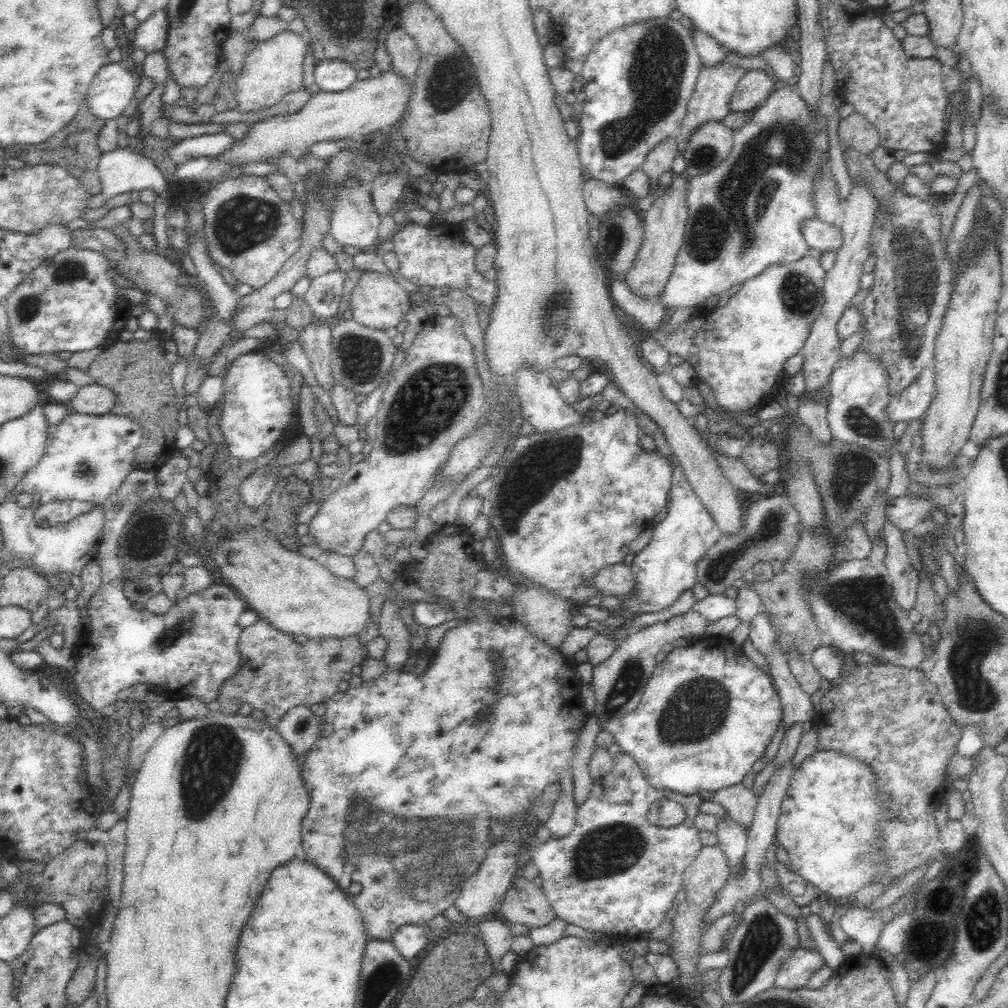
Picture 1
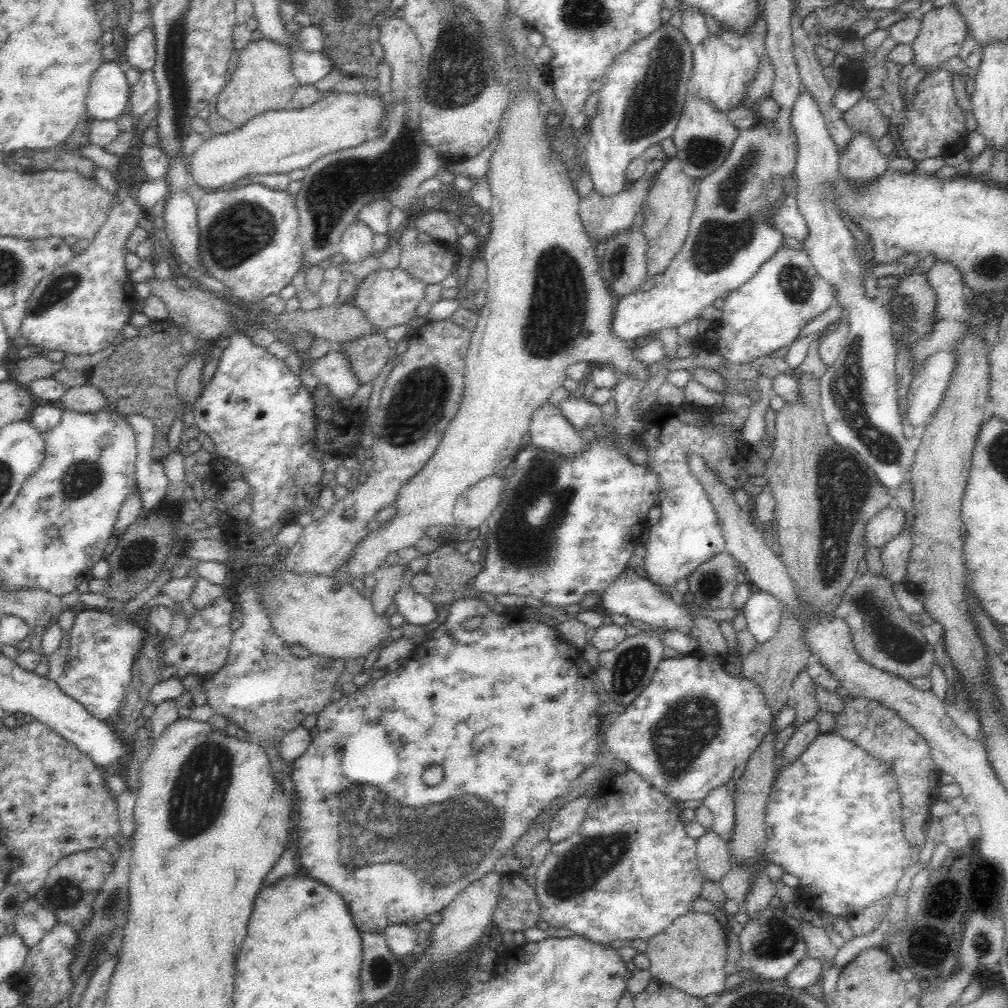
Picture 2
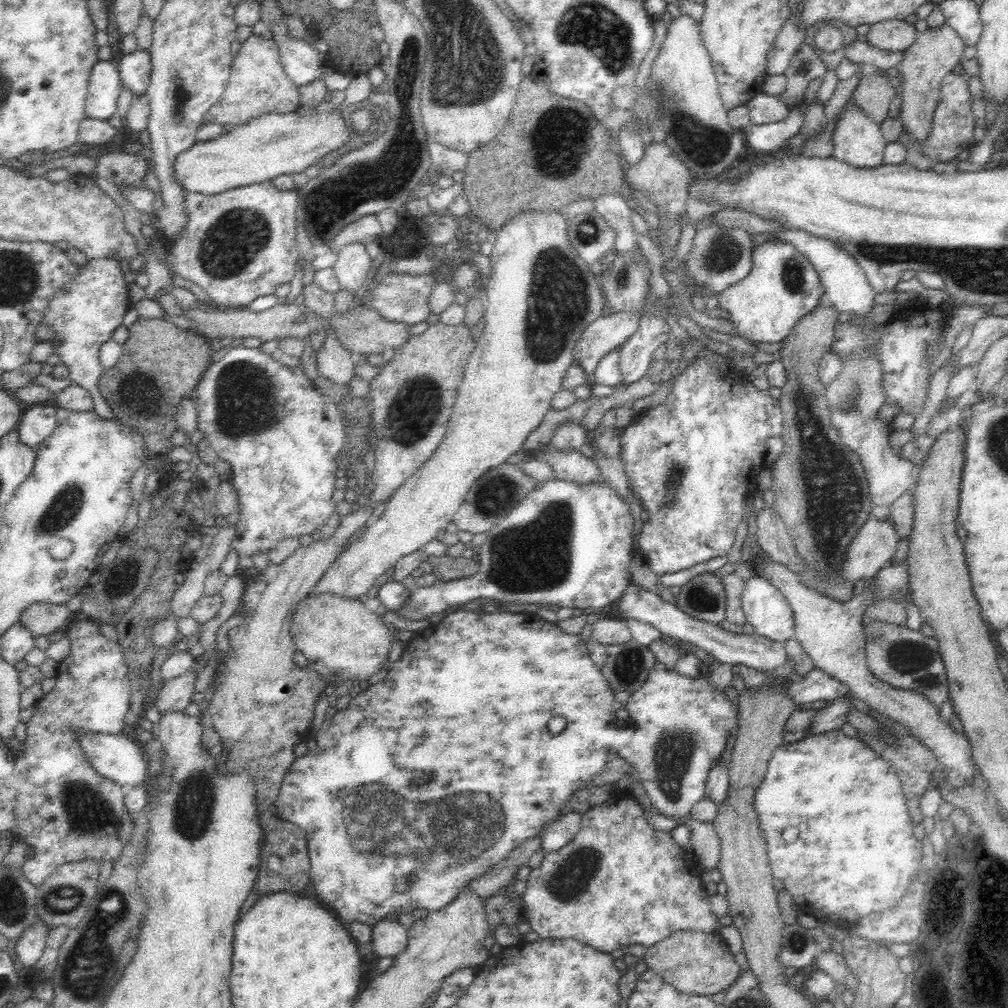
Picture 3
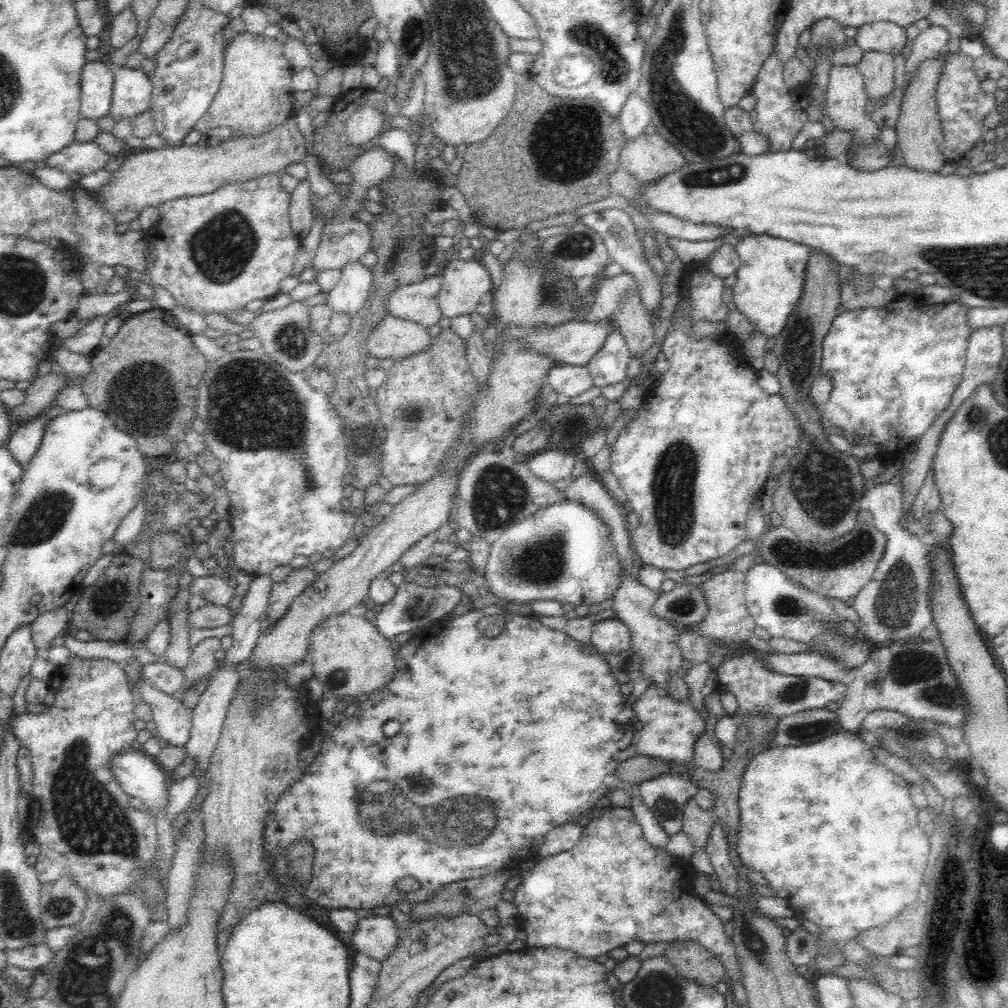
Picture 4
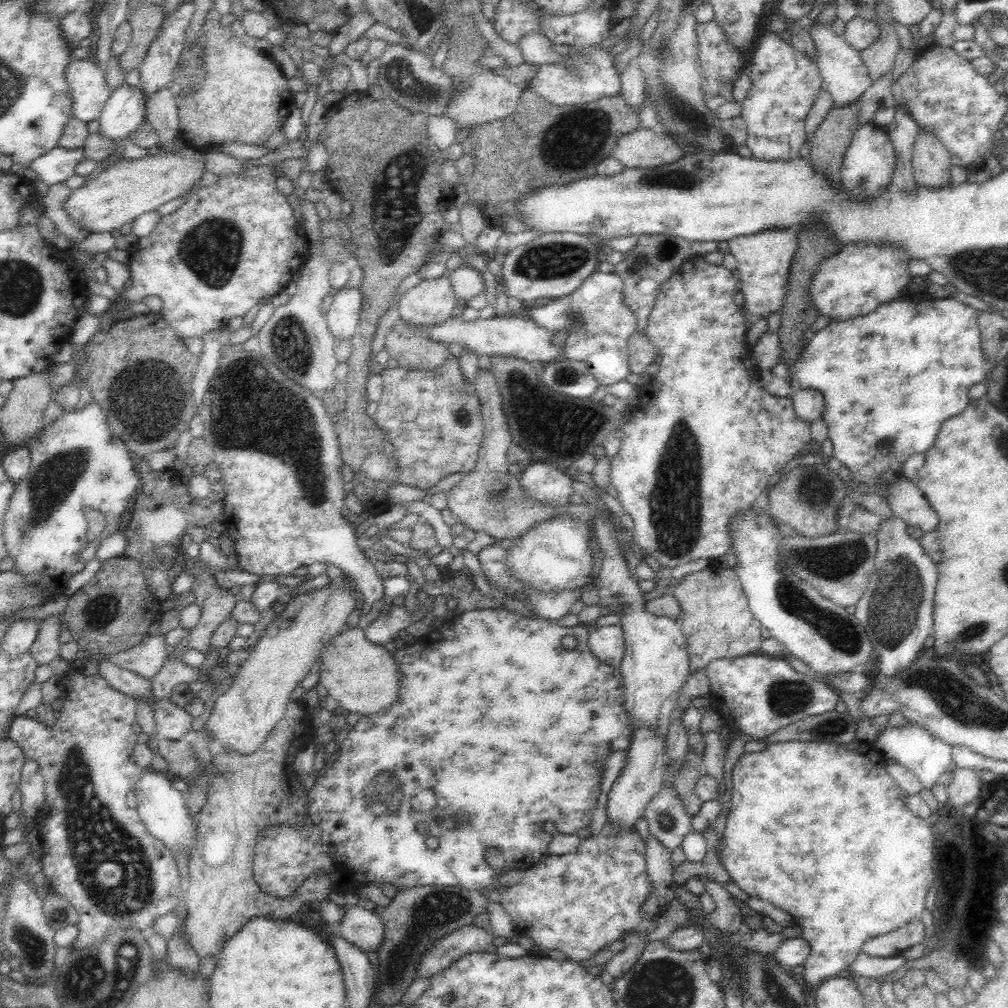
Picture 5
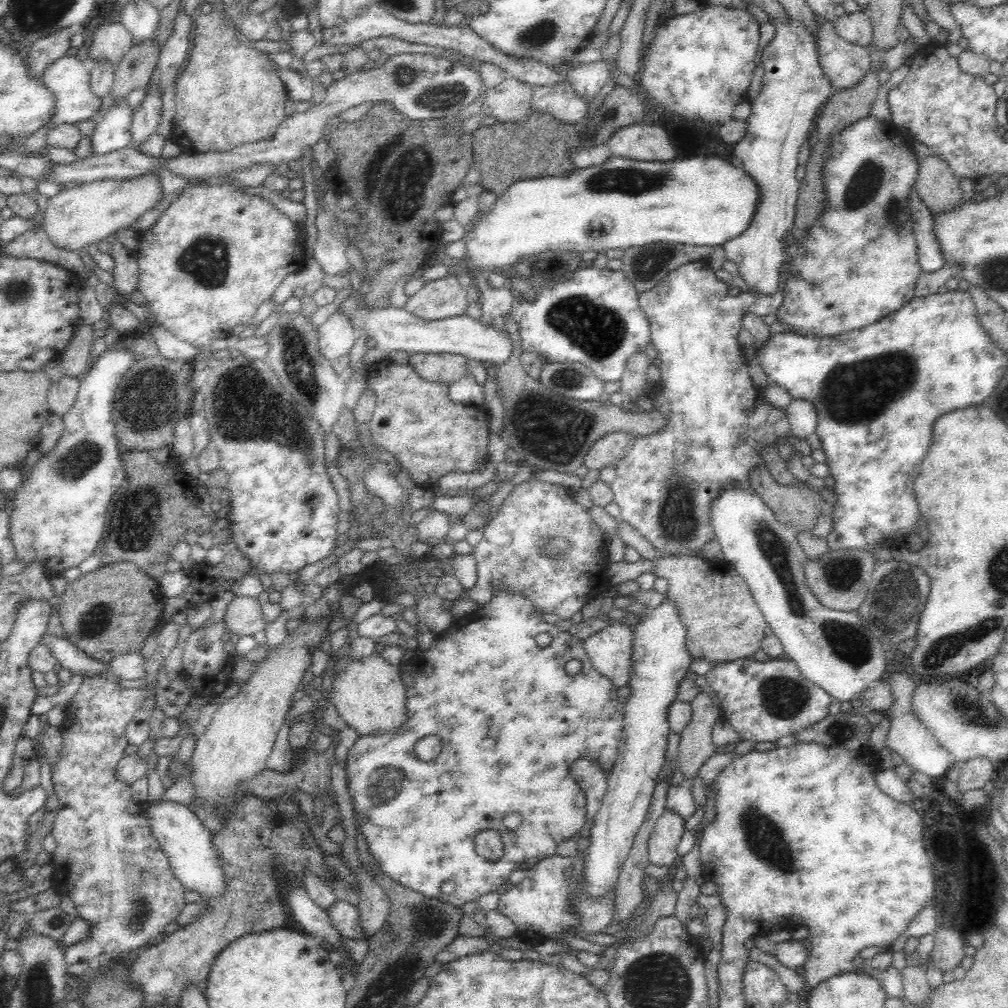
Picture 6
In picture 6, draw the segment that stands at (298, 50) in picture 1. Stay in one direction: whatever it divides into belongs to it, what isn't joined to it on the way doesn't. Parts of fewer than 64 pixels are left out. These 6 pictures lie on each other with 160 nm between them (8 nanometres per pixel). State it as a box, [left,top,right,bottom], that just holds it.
[174,13,289,152]

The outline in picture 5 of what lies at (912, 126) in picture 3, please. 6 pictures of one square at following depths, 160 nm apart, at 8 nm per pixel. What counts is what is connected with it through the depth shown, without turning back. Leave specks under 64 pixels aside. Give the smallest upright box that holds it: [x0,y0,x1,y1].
[913,129,952,189]

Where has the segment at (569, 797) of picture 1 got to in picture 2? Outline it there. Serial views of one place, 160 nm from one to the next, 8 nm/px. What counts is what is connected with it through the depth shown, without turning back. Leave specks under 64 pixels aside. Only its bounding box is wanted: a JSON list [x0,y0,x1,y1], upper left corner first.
[547,793,594,844]

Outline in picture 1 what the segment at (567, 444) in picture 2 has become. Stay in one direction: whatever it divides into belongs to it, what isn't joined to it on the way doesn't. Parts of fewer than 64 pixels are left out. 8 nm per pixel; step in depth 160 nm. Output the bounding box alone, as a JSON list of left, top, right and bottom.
[516,368,585,434]

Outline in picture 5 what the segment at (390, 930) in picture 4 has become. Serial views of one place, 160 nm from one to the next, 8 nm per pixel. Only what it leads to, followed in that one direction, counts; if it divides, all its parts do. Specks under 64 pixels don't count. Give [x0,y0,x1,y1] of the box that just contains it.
[338,905,384,951]

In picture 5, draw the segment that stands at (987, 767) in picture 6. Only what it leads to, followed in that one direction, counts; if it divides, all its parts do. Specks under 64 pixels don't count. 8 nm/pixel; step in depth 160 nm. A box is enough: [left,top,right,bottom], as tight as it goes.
[947,768,984,808]

